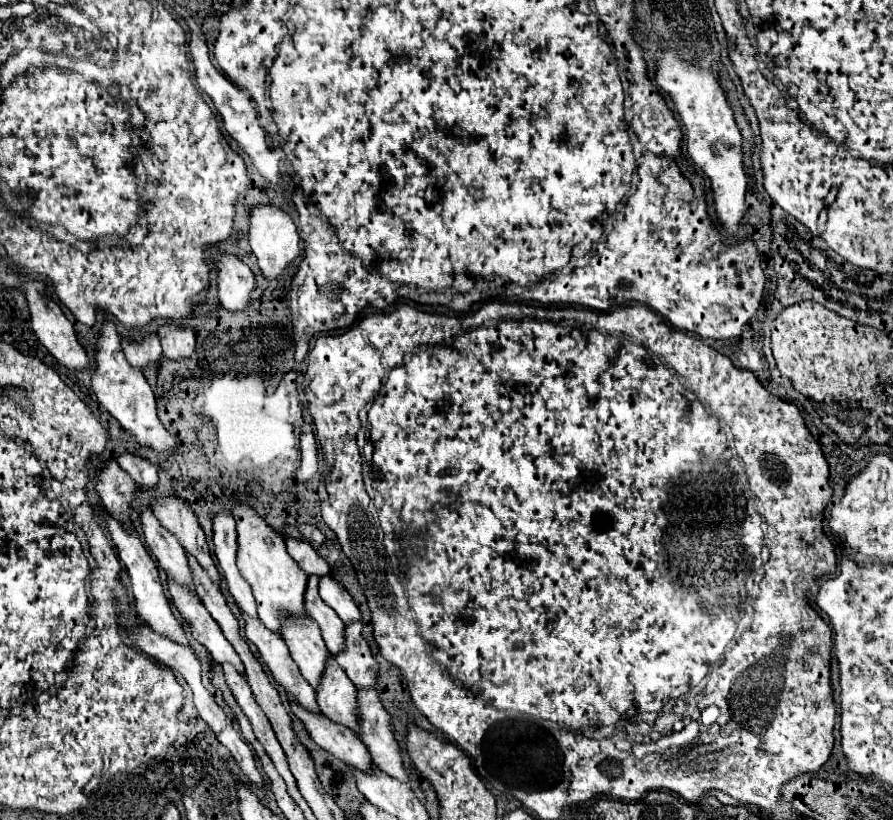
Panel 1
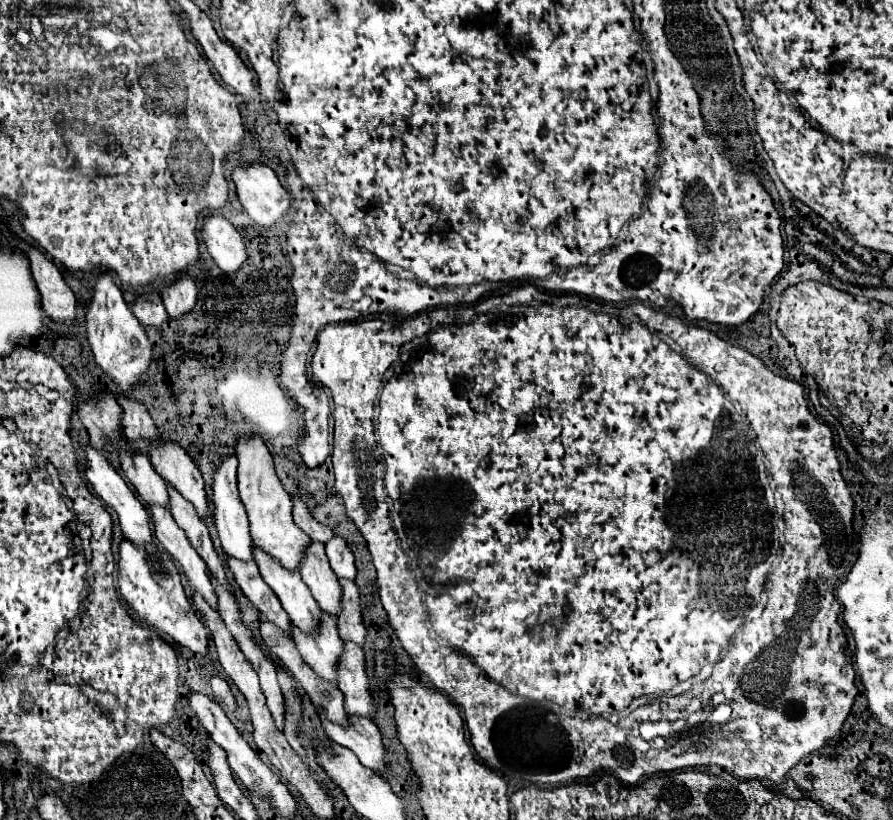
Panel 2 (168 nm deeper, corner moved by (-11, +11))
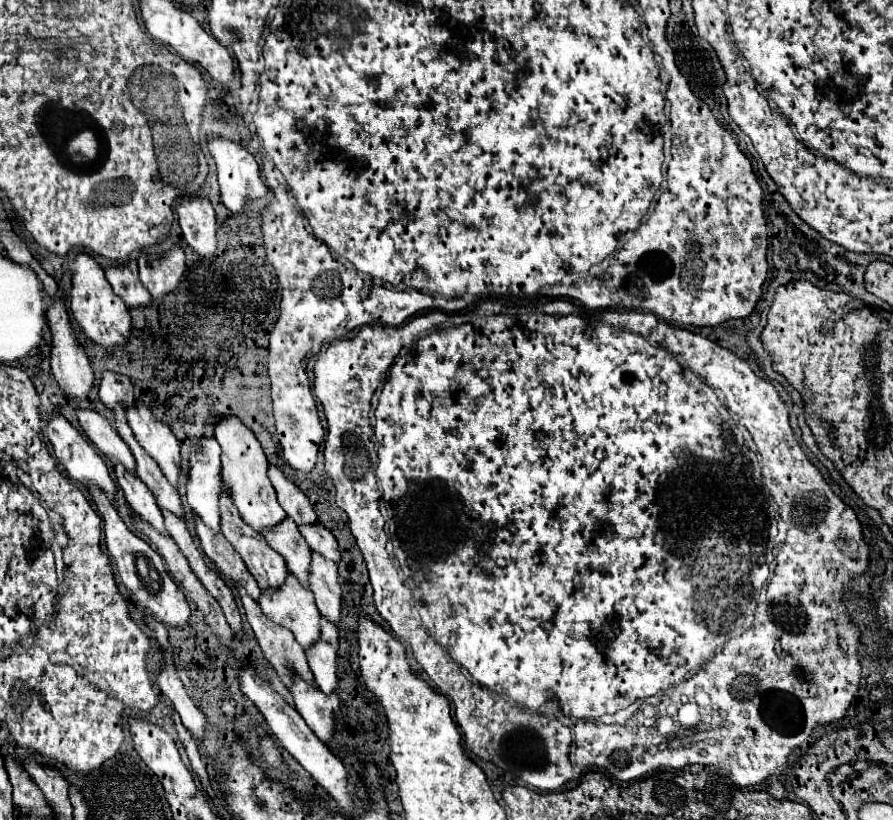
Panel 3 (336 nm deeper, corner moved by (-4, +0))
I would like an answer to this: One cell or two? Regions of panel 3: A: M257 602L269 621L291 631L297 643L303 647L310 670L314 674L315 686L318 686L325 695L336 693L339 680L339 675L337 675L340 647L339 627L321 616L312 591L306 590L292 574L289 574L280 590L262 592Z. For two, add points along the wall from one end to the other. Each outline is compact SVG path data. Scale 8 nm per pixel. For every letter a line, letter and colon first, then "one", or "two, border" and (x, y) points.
A: two, border (321, 616), (319, 639), (305, 652)

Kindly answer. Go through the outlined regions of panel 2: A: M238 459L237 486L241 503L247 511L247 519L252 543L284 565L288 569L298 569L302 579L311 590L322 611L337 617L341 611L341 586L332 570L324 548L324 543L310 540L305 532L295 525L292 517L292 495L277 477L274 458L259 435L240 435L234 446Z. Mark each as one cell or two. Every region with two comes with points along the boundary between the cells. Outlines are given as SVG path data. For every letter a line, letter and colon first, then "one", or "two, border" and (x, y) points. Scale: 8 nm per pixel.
A: two, border (310, 540), (304, 549), (298, 568)

